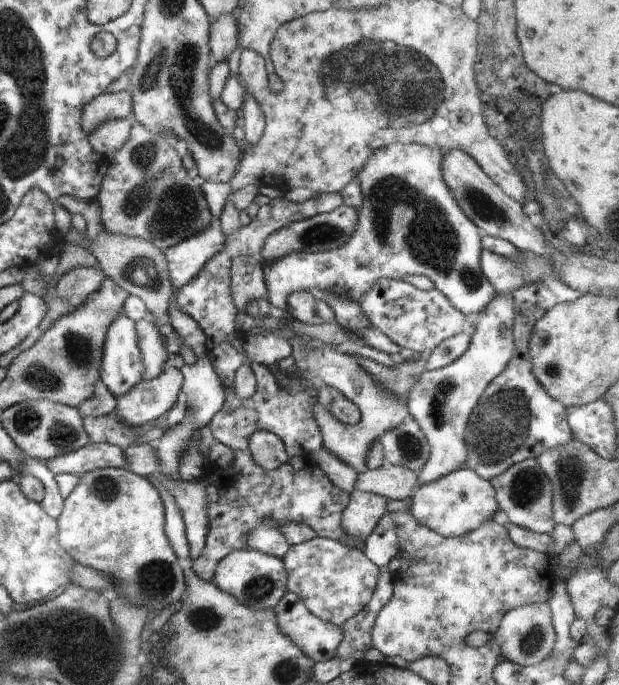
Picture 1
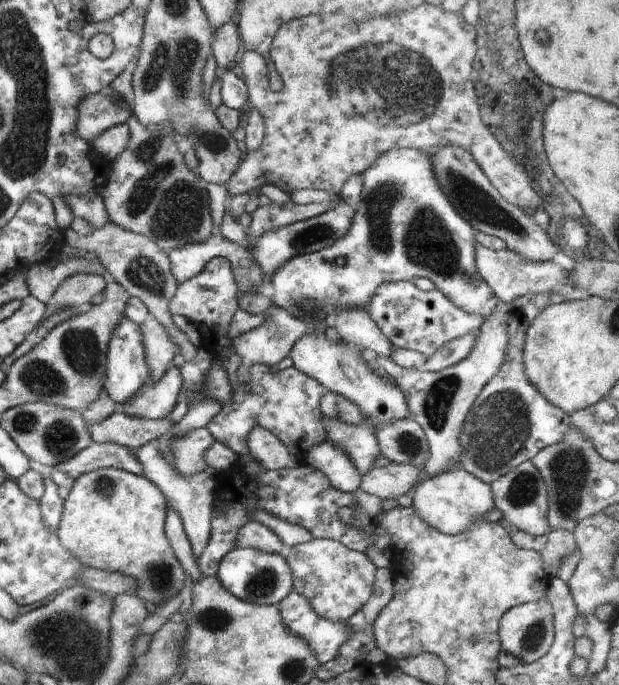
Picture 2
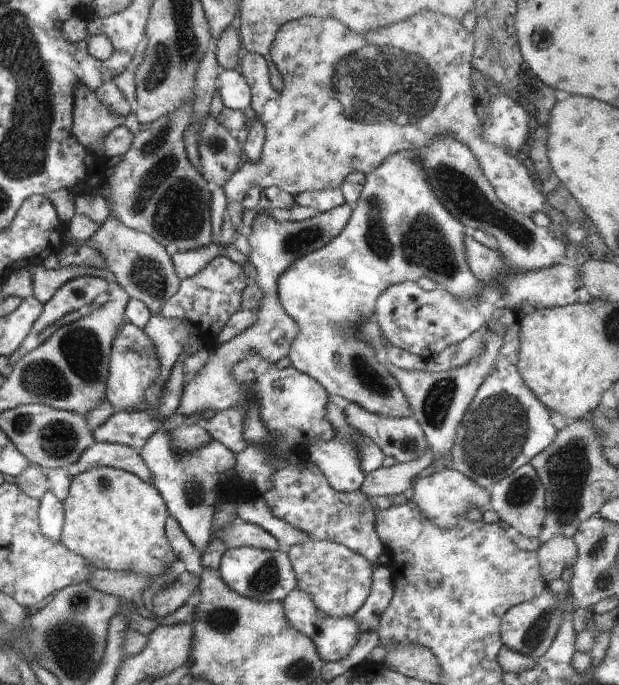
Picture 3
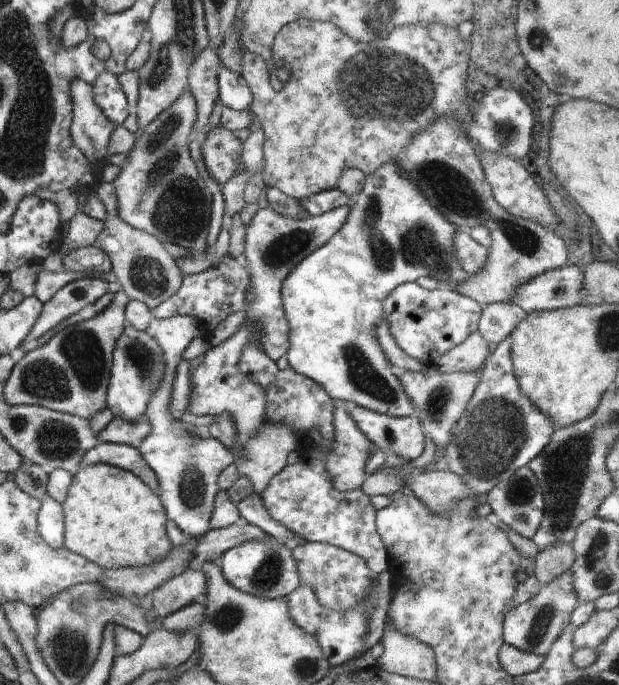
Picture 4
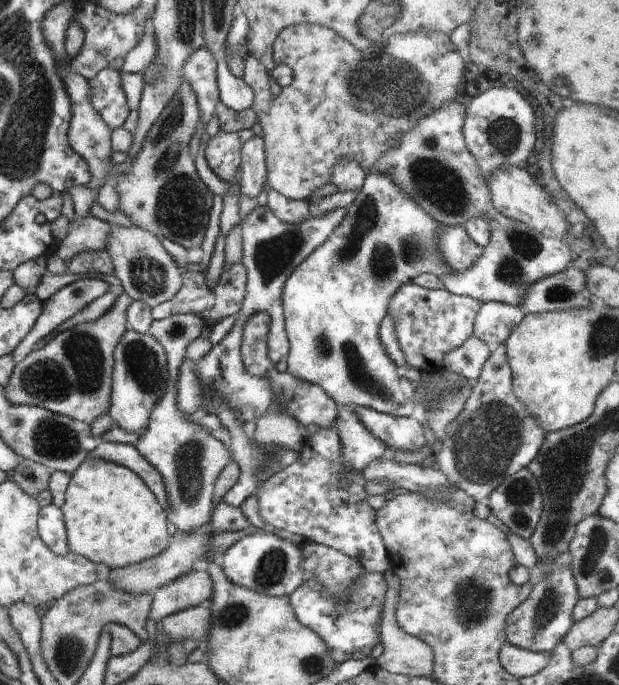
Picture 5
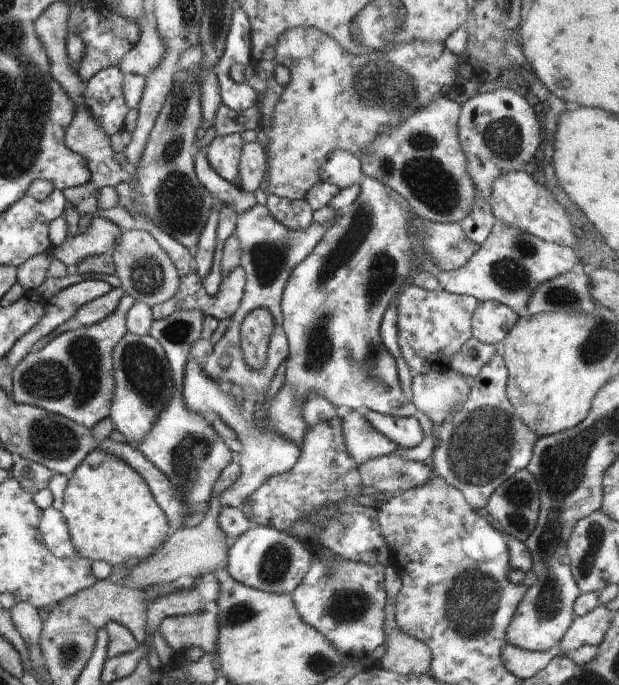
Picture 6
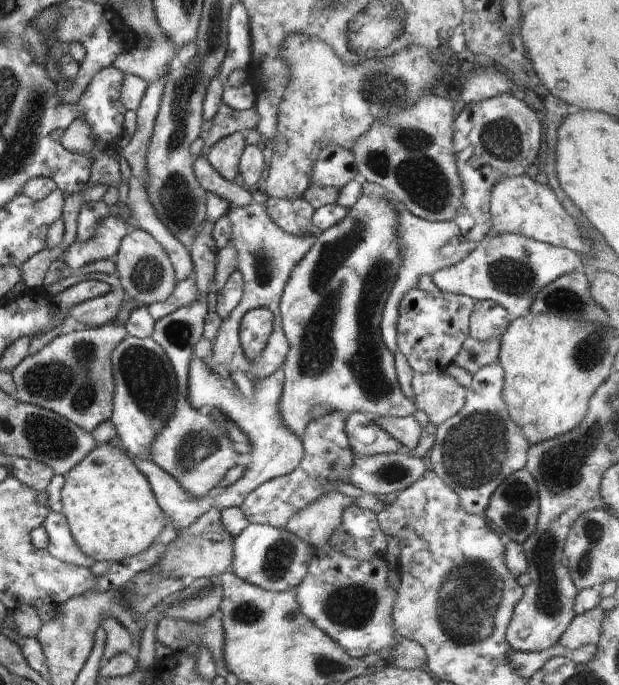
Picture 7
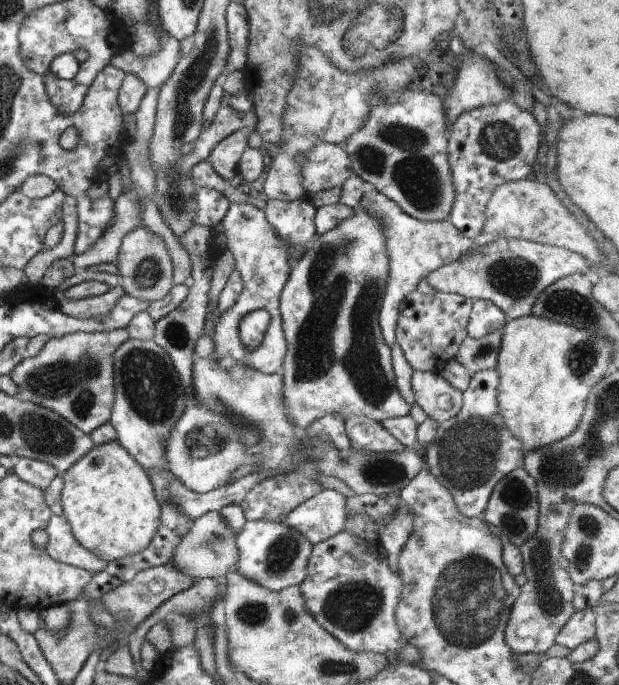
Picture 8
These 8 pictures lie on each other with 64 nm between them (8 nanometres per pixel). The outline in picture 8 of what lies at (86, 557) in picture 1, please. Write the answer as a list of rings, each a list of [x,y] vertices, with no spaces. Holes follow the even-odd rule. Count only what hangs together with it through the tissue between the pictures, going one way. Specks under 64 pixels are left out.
[[[118,440],[94,446],[60,477],[63,480],[62,514],[70,523],[74,538],[98,558],[109,563],[143,551],[152,542],[161,523],[161,506],[149,474],[122,448]]]

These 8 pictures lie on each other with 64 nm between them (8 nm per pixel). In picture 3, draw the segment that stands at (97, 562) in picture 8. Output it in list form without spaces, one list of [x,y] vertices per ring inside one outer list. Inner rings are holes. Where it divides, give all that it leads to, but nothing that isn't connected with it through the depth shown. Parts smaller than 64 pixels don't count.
[[[48,489],[40,500],[37,510],[40,530],[45,537],[59,544],[59,536],[64,520],[63,502]]]

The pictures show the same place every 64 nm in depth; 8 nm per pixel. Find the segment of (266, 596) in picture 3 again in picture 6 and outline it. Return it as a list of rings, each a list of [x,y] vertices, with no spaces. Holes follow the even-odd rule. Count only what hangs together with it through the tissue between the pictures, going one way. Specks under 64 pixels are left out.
[[[256,525],[251,526],[244,534],[230,542],[225,568],[234,580],[253,589],[290,595],[303,581],[312,559],[310,552],[304,548],[302,542],[294,534]]]

